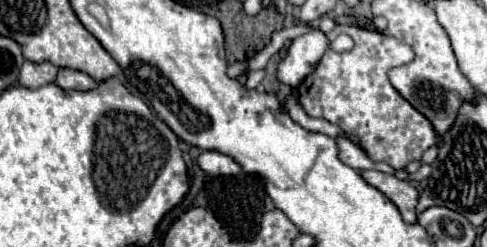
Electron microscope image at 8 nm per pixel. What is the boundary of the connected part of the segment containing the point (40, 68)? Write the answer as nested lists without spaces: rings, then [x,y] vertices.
[[[25,61],[21,67],[19,83],[23,87],[37,89],[37,87],[43,87],[47,83],[53,83],[57,77],[57,71],[59,69],[51,63],[29,63],[29,61]]]

